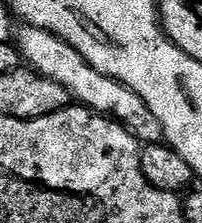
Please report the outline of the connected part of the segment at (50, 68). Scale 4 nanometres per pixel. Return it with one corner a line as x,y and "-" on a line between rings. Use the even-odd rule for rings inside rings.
22,26
16,32
16,47
21,53
21,59
33,71
64,86
64,90
68,90
71,97
81,107
91,108
101,116
117,120
143,145
156,144
162,140
160,122
156,122
156,114
152,114
152,110
148,110
148,106
144,106
144,98
140,98
140,94
128,90
128,86
97,72
83,56
76,50
72,50
72,46
68,46
59,36
53,36
50,32
39,28

